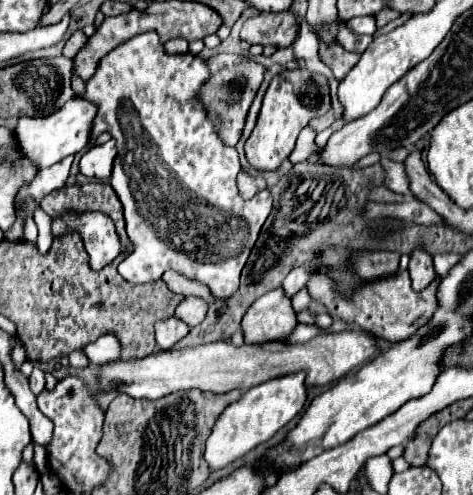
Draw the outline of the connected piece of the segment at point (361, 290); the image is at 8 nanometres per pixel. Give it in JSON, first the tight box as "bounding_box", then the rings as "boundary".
{"bounding_box":[307,270,441,342],"boundary":[[[399,270],[393,276],[365,282],[363,286],[359,286],[353,292],[353,296],[341,298],[341,292],[339,292],[337,282],[333,278],[329,278],[325,272],[311,272],[311,280],[307,282],[307,290],[315,302],[323,304],[329,310],[331,316],[343,318],[351,324],[357,324],[359,328],[369,330],[387,342],[401,342],[401,340],[411,338],[437,312],[437,308],[439,308],[439,302],[437,302],[439,282],[441,280],[435,280],[427,288],[423,288],[421,292],[415,292],[411,288],[409,272]]]}

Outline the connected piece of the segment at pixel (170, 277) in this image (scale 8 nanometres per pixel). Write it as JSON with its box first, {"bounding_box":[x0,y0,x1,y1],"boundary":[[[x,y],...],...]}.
{"bounding_box":[163,270,211,300],"boundary":[[[167,270],[167,272],[163,274],[163,282],[165,282],[165,284],[169,286],[169,290],[175,292],[175,294],[181,294],[181,296],[199,296],[199,298],[205,298],[205,300],[211,298],[209,290],[207,290],[203,284],[199,284],[199,282],[195,282],[195,280],[189,280],[189,278],[181,276],[181,274],[175,272],[175,270]]]}

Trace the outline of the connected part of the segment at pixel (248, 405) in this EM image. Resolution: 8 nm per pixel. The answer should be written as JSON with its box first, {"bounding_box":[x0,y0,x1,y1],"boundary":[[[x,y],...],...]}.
{"bounding_box":[205,374,307,470],"boundary":[[[287,374],[281,378],[267,380],[259,386],[253,386],[247,390],[239,400],[231,402],[225,412],[219,414],[219,420],[215,420],[215,428],[211,436],[207,438],[207,448],[205,448],[205,460],[211,470],[223,468],[231,464],[233,460],[241,458],[255,446],[267,442],[277,430],[281,430],[289,420],[293,420],[301,408],[305,406],[307,400],[307,390],[305,390],[305,374]]]}

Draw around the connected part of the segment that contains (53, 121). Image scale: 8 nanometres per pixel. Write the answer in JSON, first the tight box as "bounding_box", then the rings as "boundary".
{"bounding_box":[13,98,95,170],"boundary":[[[71,98],[59,112],[45,116],[45,118],[29,118],[21,116],[13,136],[15,144],[31,164],[37,164],[37,170],[49,168],[55,162],[63,160],[69,154],[77,154],[81,148],[87,146],[89,142],[89,130],[91,130],[91,120],[95,116],[95,106],[87,102],[85,98]]]}

